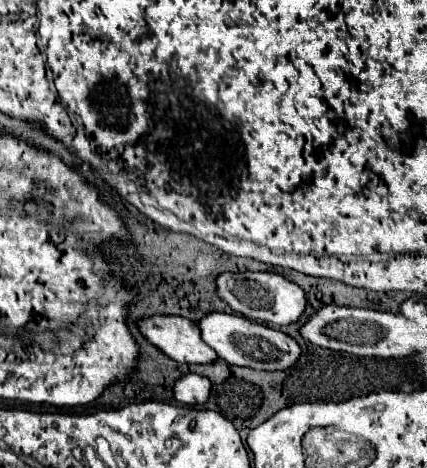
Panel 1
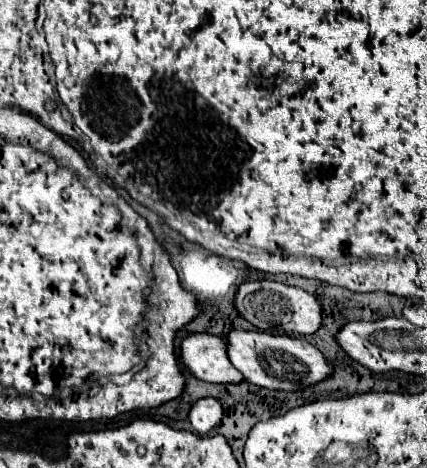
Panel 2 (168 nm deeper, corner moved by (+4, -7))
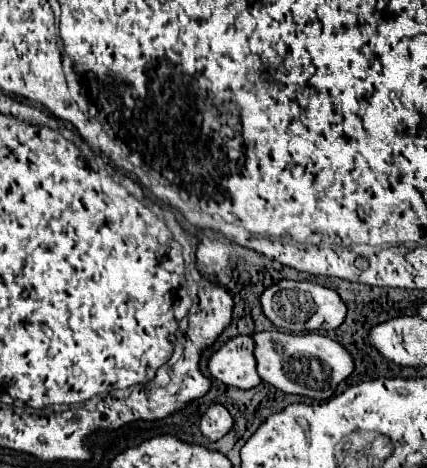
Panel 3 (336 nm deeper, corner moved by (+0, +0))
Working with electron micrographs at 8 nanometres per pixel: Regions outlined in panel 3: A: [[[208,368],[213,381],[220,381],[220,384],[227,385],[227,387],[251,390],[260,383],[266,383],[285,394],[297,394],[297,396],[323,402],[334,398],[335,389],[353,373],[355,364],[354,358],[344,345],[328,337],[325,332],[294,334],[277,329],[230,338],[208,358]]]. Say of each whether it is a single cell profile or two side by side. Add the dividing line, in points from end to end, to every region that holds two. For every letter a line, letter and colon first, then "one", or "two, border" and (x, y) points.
A: two, border (252, 335), (256, 372), (262, 382)

